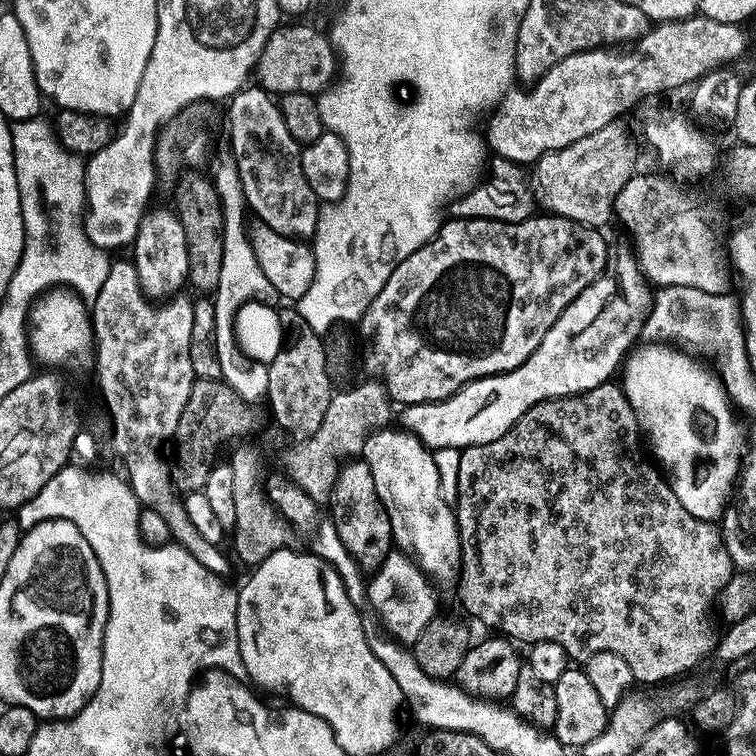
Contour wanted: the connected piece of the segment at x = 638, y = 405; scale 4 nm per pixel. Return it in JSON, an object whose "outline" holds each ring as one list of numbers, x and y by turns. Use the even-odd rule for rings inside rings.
{"outline":[[668,342,656,343,660,344,648,344,645,348,636,346,627,353,629,356,624,364,624,380,622,379,624,397,634,410,650,452,652,447,651,455,670,477,678,502,682,502,682,506,686,506,686,510,690,510,694,518,709,522,719,521,724,515,724,509,729,507,742,475,742,465,746,459,744,432,732,413,733,405,728,393,724,391,719,375,713,369,711,372,706,365,699,364,694,357,664,344]]}

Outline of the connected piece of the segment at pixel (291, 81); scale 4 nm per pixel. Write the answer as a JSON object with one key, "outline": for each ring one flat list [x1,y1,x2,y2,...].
{"outline":[[292,22,289,28,277,27,270,34,266,46,256,60,254,76,259,87,269,94,287,94,289,92,311,92,319,94,332,82,337,59,331,39,320,32,315,32,308,24]]}

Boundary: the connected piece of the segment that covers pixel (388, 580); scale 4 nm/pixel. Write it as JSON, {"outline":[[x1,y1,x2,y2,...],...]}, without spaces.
{"outline":[[393,550,388,553,380,569,367,581,366,604,376,611,376,616,380,619,379,627,392,640,404,646,412,646,422,634,422,630,426,630,428,623,437,615,436,598,432,594,431,586,433,587,429,577,420,571,411,556]]}

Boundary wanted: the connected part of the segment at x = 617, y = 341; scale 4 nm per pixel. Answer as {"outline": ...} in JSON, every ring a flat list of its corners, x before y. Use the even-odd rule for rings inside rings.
{"outline":[[620,248,617,252,615,249,611,253,610,272,616,275,616,280,611,280,611,275,608,274,601,276,599,280,593,282,591,291,578,294,578,298,574,302,570,302,570,306,566,306,563,319,565,321,572,320,577,316,581,320,580,328,578,325,572,324,565,332,560,332,562,330,560,324,550,326,546,343,540,344,538,350,534,350,534,354,530,354,530,358,526,358,526,362,522,362,522,366,509,372,500,372,496,376,483,376,480,380,472,380,465,388,459,388,454,395,448,396,444,400,433,400,430,404,410,404,401,407,398,412,399,427,418,437,424,443,424,447,429,450,463,450,472,444,485,444,494,442,494,438,502,438,502,434,506,434,506,430,514,427,518,418,522,414,526,414,526,410,530,410,538,402,557,400,560,396,576,396,585,386,597,383,598,376,592,368,597,368,600,372,606,371,608,364,604,360,608,360,612,356,612,352,608,348,625,347,624,349,627,349,639,341,636,339,639,338,640,331,642,333,645,331,648,315,652,313,654,303,653,289,642,268,639,266,628,268,626,249],[603,300,604,308,596,308]]}

